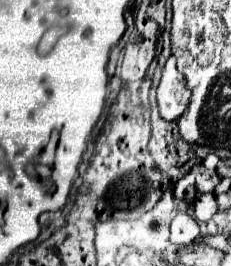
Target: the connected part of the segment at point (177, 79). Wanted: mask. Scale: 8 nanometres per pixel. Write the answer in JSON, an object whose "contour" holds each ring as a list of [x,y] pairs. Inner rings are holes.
{"contour":[[[172,55],[162,71],[158,85],[158,109],[166,121],[176,121],[188,107],[190,93],[186,89],[184,75],[176,69],[176,57]]]}

